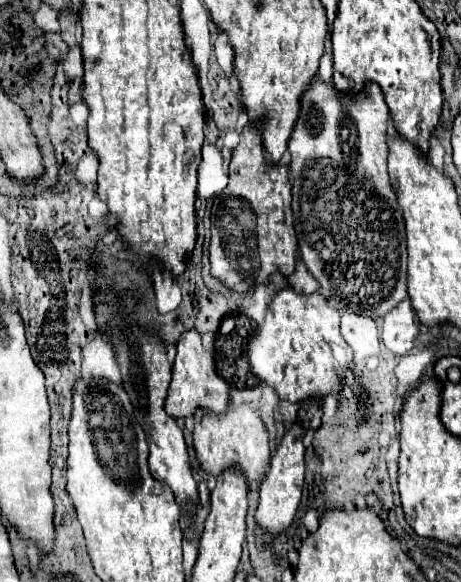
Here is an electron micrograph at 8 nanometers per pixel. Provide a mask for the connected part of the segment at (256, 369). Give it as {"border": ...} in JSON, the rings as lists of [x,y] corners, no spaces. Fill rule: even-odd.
{"border":[[[285,286],[275,292],[265,312],[265,320],[257,326],[249,342],[249,366],[253,374],[257,374],[265,384],[273,386],[279,398],[289,402],[299,402],[307,398],[325,398],[339,386],[339,380],[351,366],[351,358],[353,350],[339,332],[339,312],[329,304],[329,300],[321,292],[303,294],[293,290],[291,286]]]}

